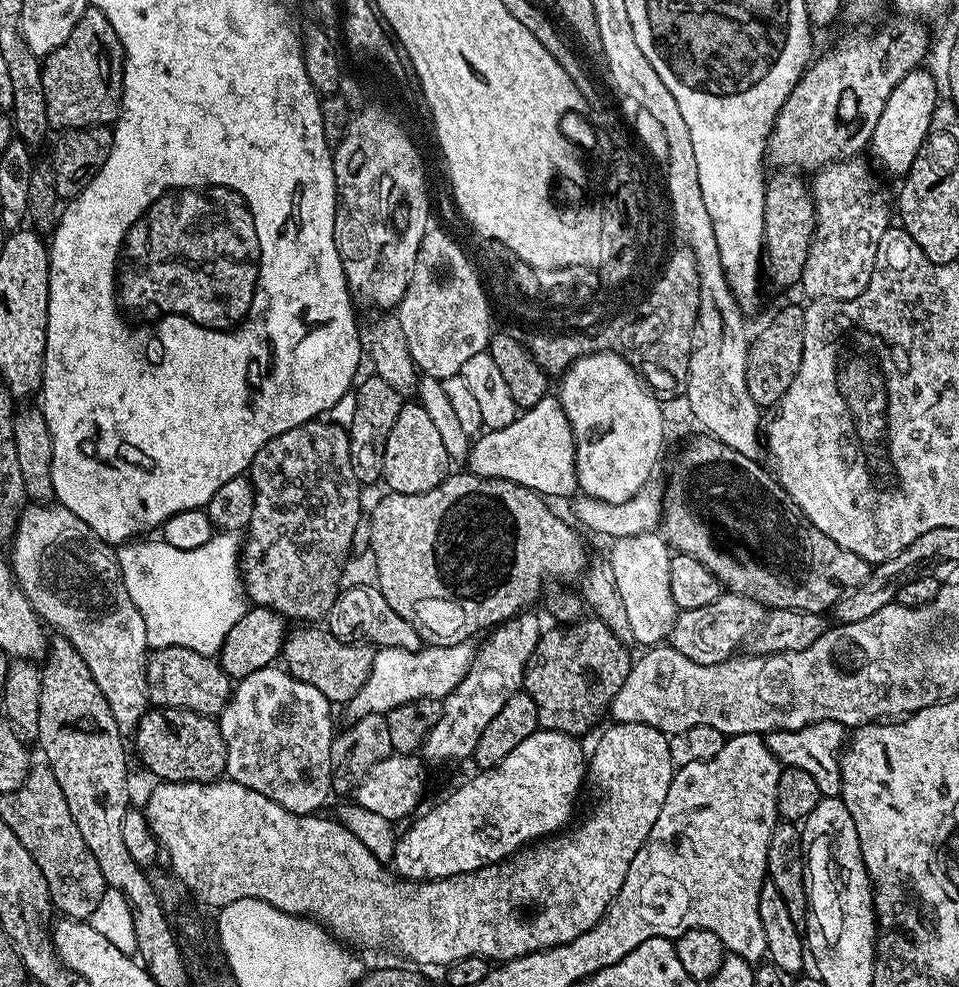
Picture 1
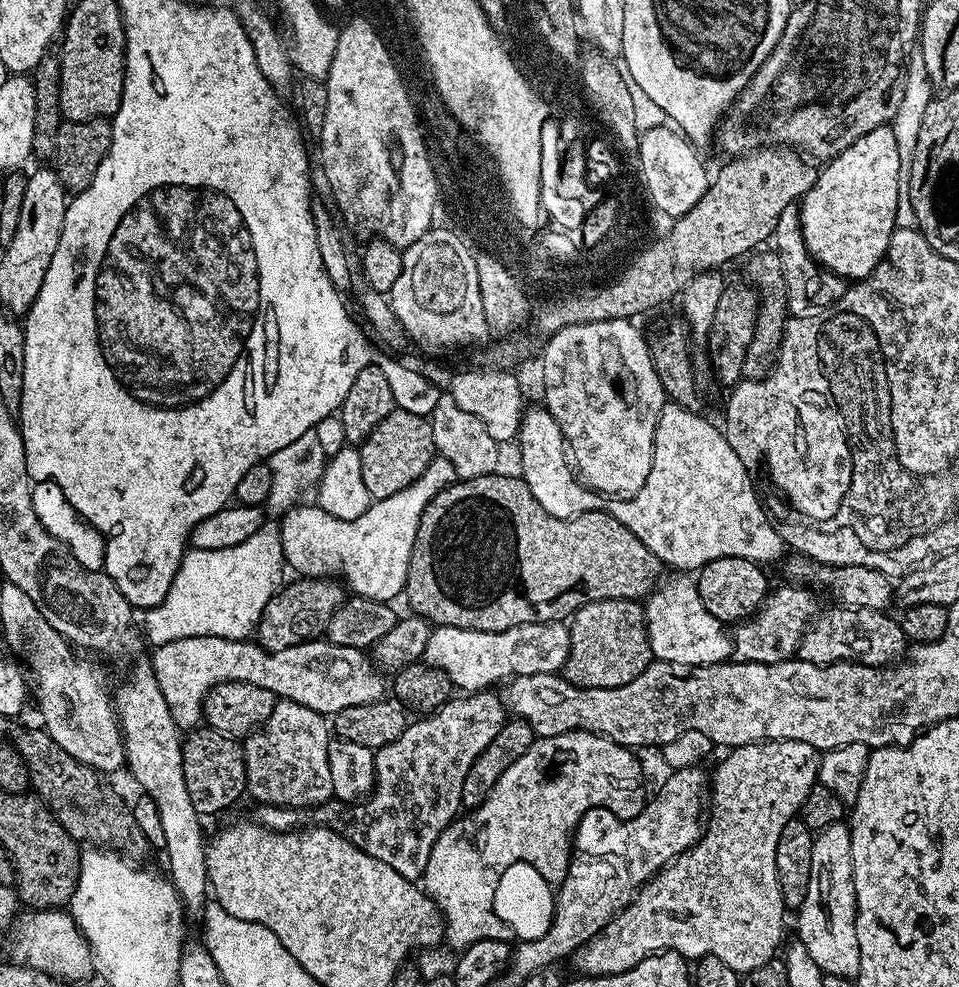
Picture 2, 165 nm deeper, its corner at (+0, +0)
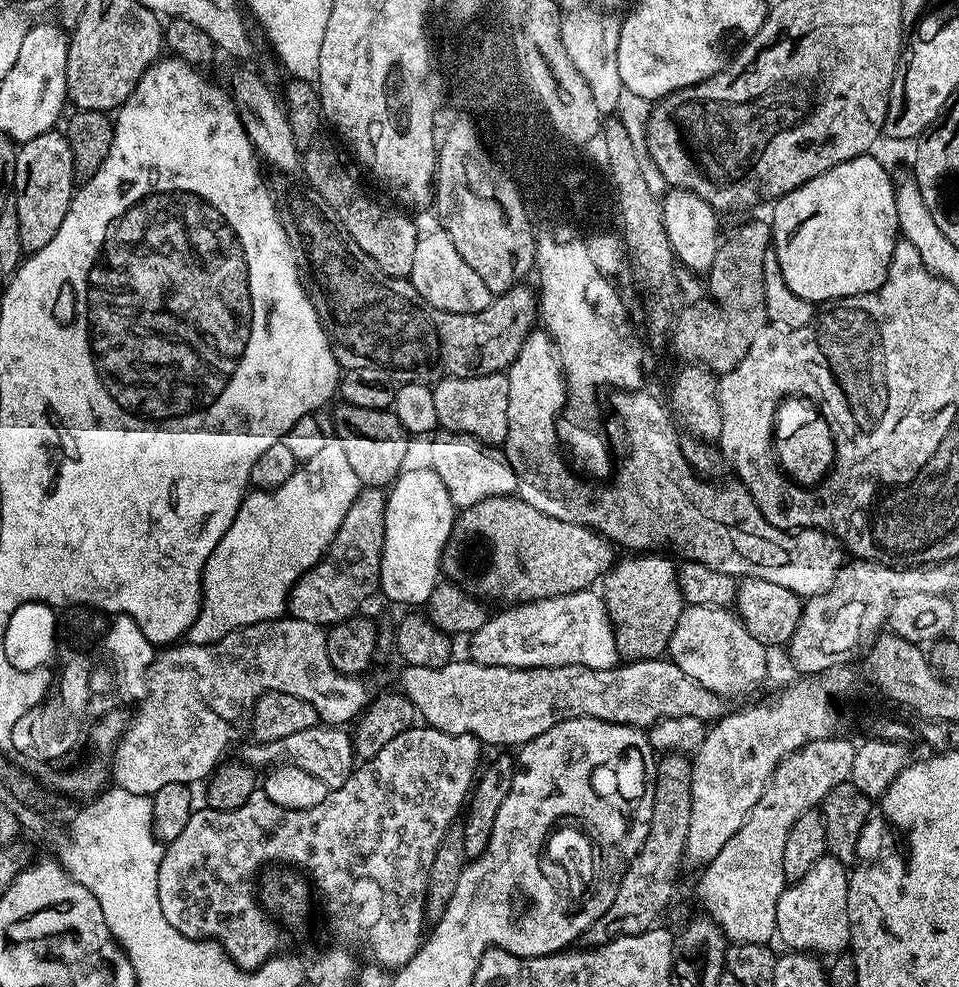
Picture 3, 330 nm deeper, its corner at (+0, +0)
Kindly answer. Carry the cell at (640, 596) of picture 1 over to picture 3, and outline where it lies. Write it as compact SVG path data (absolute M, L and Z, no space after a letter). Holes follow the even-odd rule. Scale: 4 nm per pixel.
M687 605L668 643L667 655L673 664L721 698L740 696L756 688L768 676L769 649L746 630L735 611L727 608Z

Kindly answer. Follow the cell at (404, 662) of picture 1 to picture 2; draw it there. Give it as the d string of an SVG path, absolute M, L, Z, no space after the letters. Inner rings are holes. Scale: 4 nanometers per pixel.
M441 624L433 627L430 642L426 644L423 663L440 668L461 693L471 694L491 689L492 684L507 681L514 676L529 676L543 672L559 673L570 650L569 625L523 624L501 632L479 632Z

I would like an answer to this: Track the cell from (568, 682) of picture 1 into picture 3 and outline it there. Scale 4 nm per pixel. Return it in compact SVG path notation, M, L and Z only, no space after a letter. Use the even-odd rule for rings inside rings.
M640 554L644 556L628 556L625 560L617 559L611 570L598 581L598 591L608 605L608 617L616 631L616 648L625 661L655 660L663 657L668 650L668 643L678 626L678 618L686 607L680 584L676 580L677 561L668 556L652 556L656 554Z

